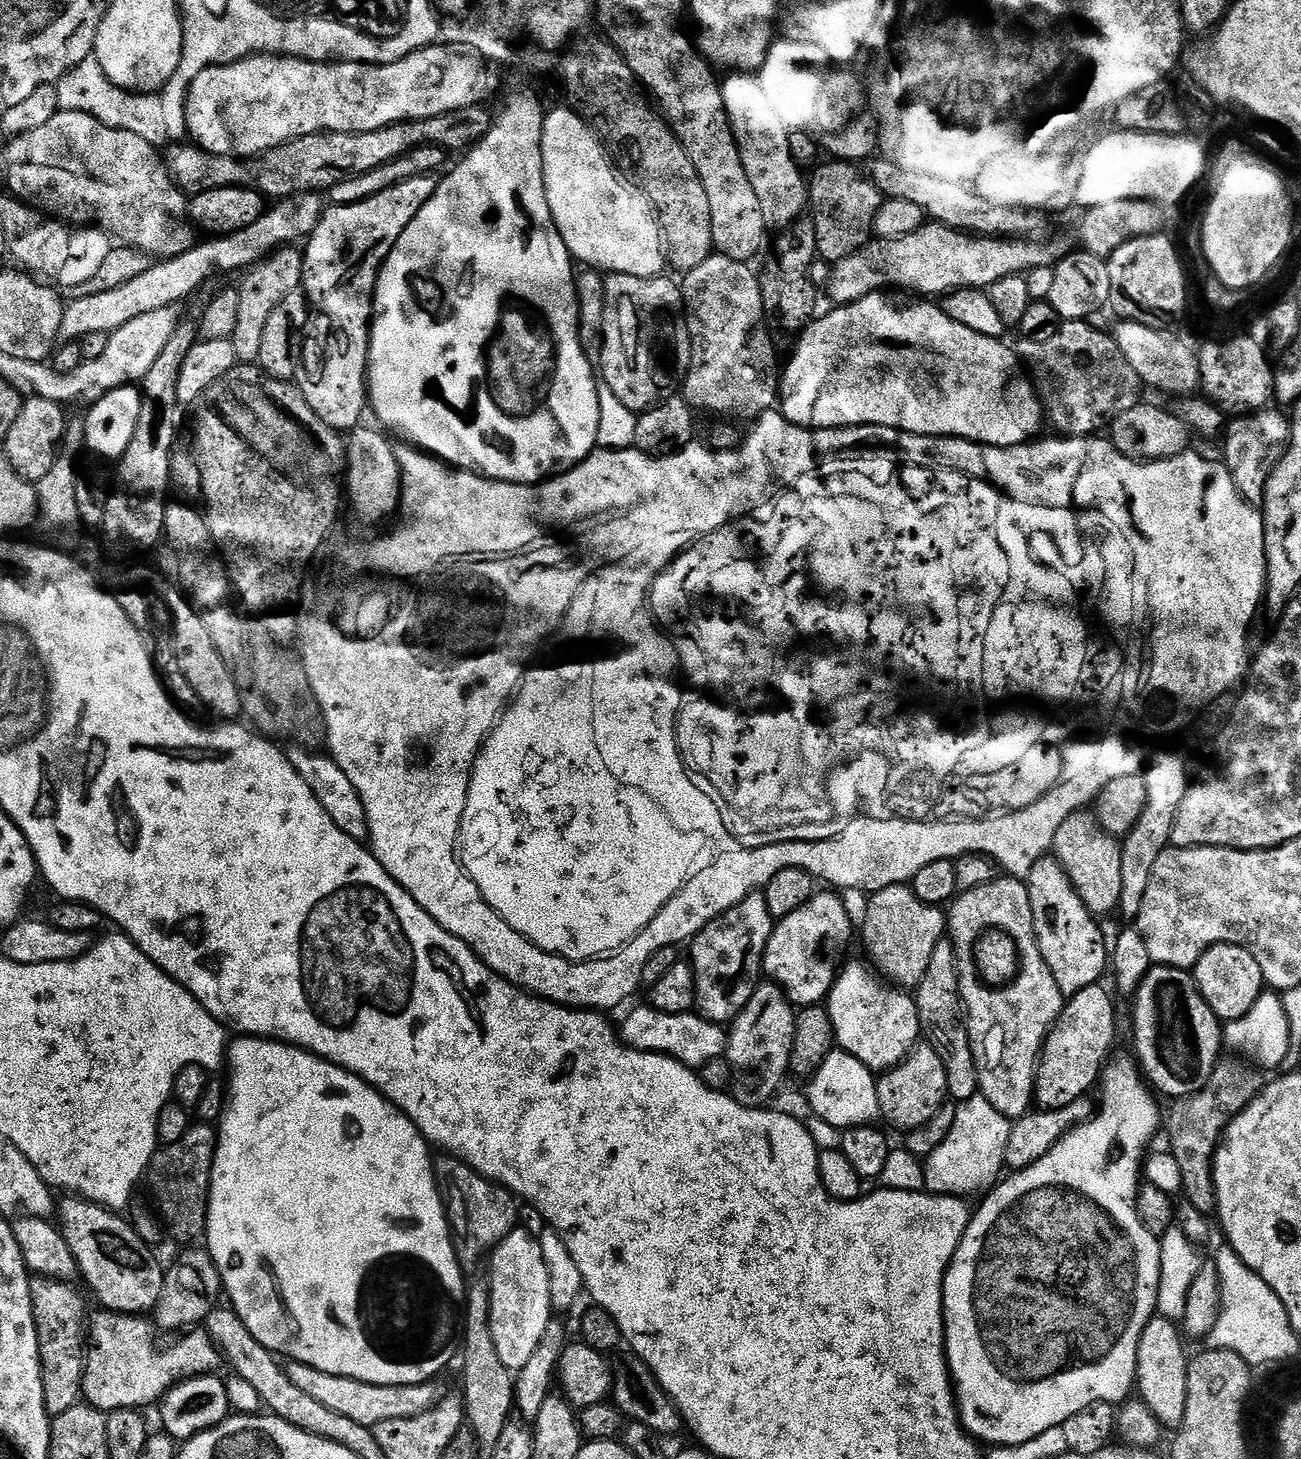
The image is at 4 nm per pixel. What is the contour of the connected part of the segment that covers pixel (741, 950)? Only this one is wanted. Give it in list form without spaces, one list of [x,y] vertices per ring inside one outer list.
[[[748,902],[743,905],[742,911],[744,911],[744,916],[748,920],[740,920],[739,911],[736,910],[723,912],[718,919],[709,920],[690,941],[690,947],[692,947],[690,967],[696,987],[694,1008],[699,1015],[713,1025],[724,1023],[724,1025],[727,1025],[737,1015],[742,1004],[742,996],[736,993],[736,987],[739,986],[740,979],[744,976],[744,967],[748,964],[748,947],[752,944],[752,931],[756,928],[755,922],[752,921],[756,916],[756,908],[752,905],[752,902]]]

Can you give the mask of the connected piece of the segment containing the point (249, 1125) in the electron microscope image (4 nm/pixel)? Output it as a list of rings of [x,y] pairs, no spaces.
[[[241,1035],[240,1040],[231,1041],[230,1047],[226,1052],[226,1069],[228,1068],[228,1101],[224,1104],[224,1113],[220,1116],[220,1126],[218,1124],[218,1135],[216,1137],[216,1155],[212,1157],[212,1178],[208,1189],[208,1219],[206,1221],[206,1251],[212,1258],[212,1263],[216,1265],[216,1272],[220,1275],[220,1284],[222,1288],[228,1291],[231,1307],[234,1309],[240,1321],[244,1323],[244,1327],[259,1342],[264,1349],[277,1357],[289,1356],[292,1360],[297,1360],[300,1364],[305,1364],[308,1370],[312,1372],[325,1372],[326,1374],[334,1374],[335,1376],[345,1376],[346,1378],[354,1378],[361,1380],[364,1376],[372,1376],[372,1384],[378,1386],[406,1386],[408,1383],[400,1378],[400,1374],[392,1374],[392,1366],[385,1360],[364,1360],[364,1352],[356,1352],[356,1344],[348,1344],[350,1334],[356,1334],[356,1330],[360,1330],[359,1326],[353,1325],[353,1314],[356,1312],[356,1290],[355,1284],[364,1273],[364,1264],[375,1257],[387,1258],[394,1250],[411,1250],[417,1251],[417,1255],[425,1254],[429,1259],[429,1263],[434,1263],[434,1275],[444,1276],[445,1289],[452,1292],[460,1292],[464,1288],[464,1272],[460,1269],[460,1264],[456,1261],[458,1258],[458,1248],[448,1248],[448,1236],[444,1236],[444,1223],[448,1218],[440,1217],[440,1204],[436,1204],[436,1195],[430,1191],[430,1182],[428,1180],[428,1160],[422,1158],[422,1146],[426,1143],[416,1125],[396,1107],[395,1104],[384,1099],[372,1085],[367,1084],[365,1080],[355,1076],[353,1072],[346,1068],[341,1068],[338,1064],[333,1064],[330,1060],[325,1060],[323,1056],[316,1056],[313,1052],[305,1052],[303,1048],[298,1048],[294,1044],[285,1044],[278,1040],[270,1040],[259,1036]]]

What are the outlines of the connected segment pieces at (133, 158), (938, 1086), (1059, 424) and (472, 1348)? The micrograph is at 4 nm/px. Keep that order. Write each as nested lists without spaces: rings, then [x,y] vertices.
[[[61,110],[50,122],[13,136],[7,143],[4,156],[8,159],[8,169],[4,180],[15,199],[69,225],[95,226],[132,250],[168,252],[172,244],[172,220],[168,217],[168,196],[160,185],[158,152],[153,145],[126,130],[111,129],[85,113]]]
[[[917,1043],[900,1063],[876,1076],[876,1098],[880,1116],[896,1128],[918,1128],[931,1118],[948,1092],[944,1057],[928,1044]]]
[[[1065,320],[1063,322],[1057,323],[1055,327],[1051,329],[1047,334],[1041,335],[1039,338],[1024,338],[1019,342],[1020,345],[1015,345],[1014,352],[1017,357],[1021,361],[1024,361],[1026,357],[1030,356],[1030,358],[1040,358],[1040,372],[1042,372],[1042,378],[1044,378],[1044,382],[1042,384],[1046,384],[1044,386],[1044,392],[1046,392],[1046,406],[1042,409],[1043,415],[1046,417],[1047,423],[1048,420],[1053,424],[1054,427],[1057,428],[1059,435],[1064,438],[1069,438],[1068,436],[1088,436],[1092,431],[1095,430],[1096,427],[1099,426],[1100,423],[1107,421],[1109,418],[1116,415],[1117,412],[1131,408],[1134,401],[1137,399],[1136,391],[1142,388],[1140,379],[1138,378],[1138,374],[1134,374],[1134,366],[1130,366],[1130,362],[1126,362],[1126,358],[1122,354],[1121,350],[1115,344],[1115,341],[1106,333],[1099,332],[1096,328],[1091,328],[1091,323],[1085,322],[1083,320]]]
[[[476,1296],[468,1304],[468,1317],[464,1320],[464,1345],[460,1348],[460,1376],[464,1379],[464,1414],[473,1431],[499,1433],[507,1423],[508,1407],[514,1404],[514,1376],[499,1361],[491,1337],[488,1317],[489,1297]]]

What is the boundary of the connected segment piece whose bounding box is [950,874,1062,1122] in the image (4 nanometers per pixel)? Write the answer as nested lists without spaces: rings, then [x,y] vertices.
[[[1007,874],[1001,875],[982,884],[977,888],[961,891],[951,901],[952,906],[952,940],[956,944],[975,945],[978,938],[983,937],[993,928],[1007,943],[1012,964],[1010,975],[1007,977],[1008,984],[1001,988],[992,988],[991,983],[982,982],[975,971],[969,970],[964,976],[964,981],[958,987],[959,995],[966,1014],[972,1017],[972,1030],[966,1034],[966,1043],[972,1050],[973,1062],[976,1065],[976,1076],[979,1084],[979,1095],[985,1096],[998,1110],[998,1114],[1008,1117],[1009,1121],[1016,1122],[1021,1117],[1029,1114],[1034,1104],[1034,1061],[1038,1056],[1038,1049],[1042,1041],[1048,1035],[1048,1029],[1060,1016],[1062,1007],[1062,993],[1059,986],[1054,982],[1052,971],[1046,966],[1042,954],[1036,945],[1036,937],[1033,936],[1029,917],[1022,905],[1026,900],[1026,888],[1019,879]]]

